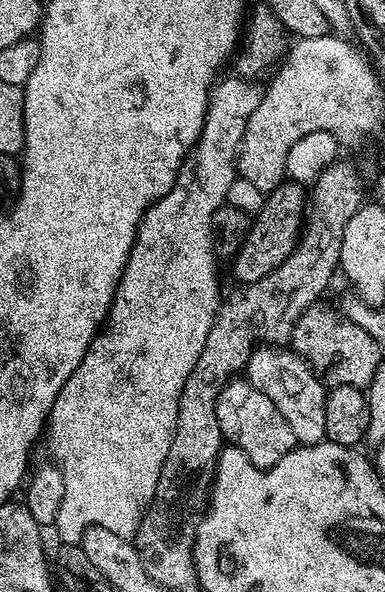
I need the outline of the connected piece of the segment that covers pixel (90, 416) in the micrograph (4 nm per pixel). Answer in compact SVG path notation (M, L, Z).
M239 75L231 76L226 78L225 81L223 78L219 83L212 86L208 95L208 110L204 116L204 126L200 132L200 138L189 149L187 157L180 164L180 174L176 176L176 182L170 187L168 194L162 199L155 201L153 205L148 206L144 213L144 218L136 228L136 241L132 245L124 273L120 276L120 282L116 288L112 306L108 308L108 320L100 332L97 333L96 338L90 343L86 355L80 360L78 367L70 375L70 379L66 379L66 383L62 387L60 394L57 395L54 407L48 415L46 426L48 449L52 452L51 460L60 468L62 483L66 483L66 495L62 495L62 507L58 507L54 532L61 537L59 540L65 545L77 544L80 536L91 525L106 527L106 531L114 531L114 535L122 535L129 539L135 538L138 527L144 518L144 512L156 497L160 472L164 466L165 459L168 458L170 443L176 430L178 399L182 395L182 387L186 383L190 371L194 371L194 363L198 363L198 355L202 355L202 347L206 347L206 335L210 335L210 327L214 323L216 312L220 310L220 302L222 300L220 281L216 278L218 258L212 246L212 216L216 209L225 204L227 188L238 177L236 172L236 152L240 150L242 135L246 131L246 123L250 119L254 107L258 107L258 103L264 94L263 86L255 80L245 79Z

